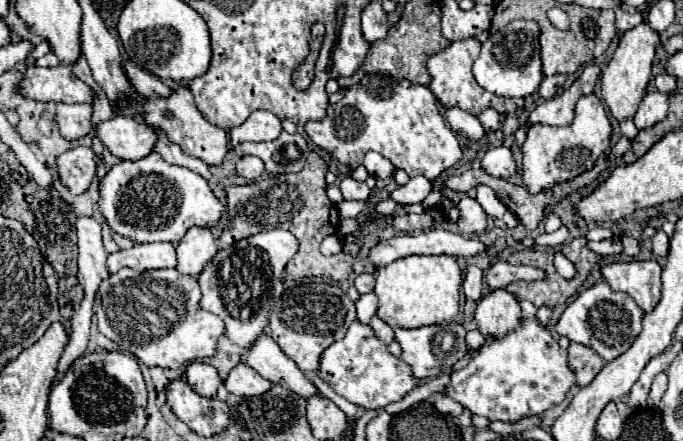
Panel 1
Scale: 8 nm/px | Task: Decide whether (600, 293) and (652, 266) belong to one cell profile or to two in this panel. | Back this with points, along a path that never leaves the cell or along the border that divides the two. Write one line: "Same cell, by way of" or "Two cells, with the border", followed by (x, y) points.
Two cells, with the border (603, 280), (610, 284), (612, 291), (624, 292), (630, 295), (638, 304), (638, 307), (641, 307), (645, 313)

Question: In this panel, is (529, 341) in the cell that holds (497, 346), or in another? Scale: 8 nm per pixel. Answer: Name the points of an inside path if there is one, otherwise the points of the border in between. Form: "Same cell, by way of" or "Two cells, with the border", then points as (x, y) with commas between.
Same cell, by way of (514, 348)

